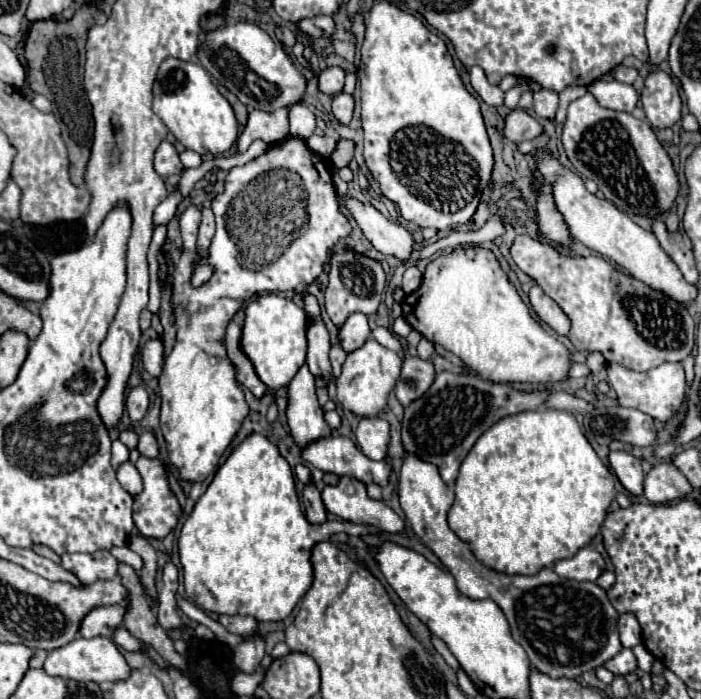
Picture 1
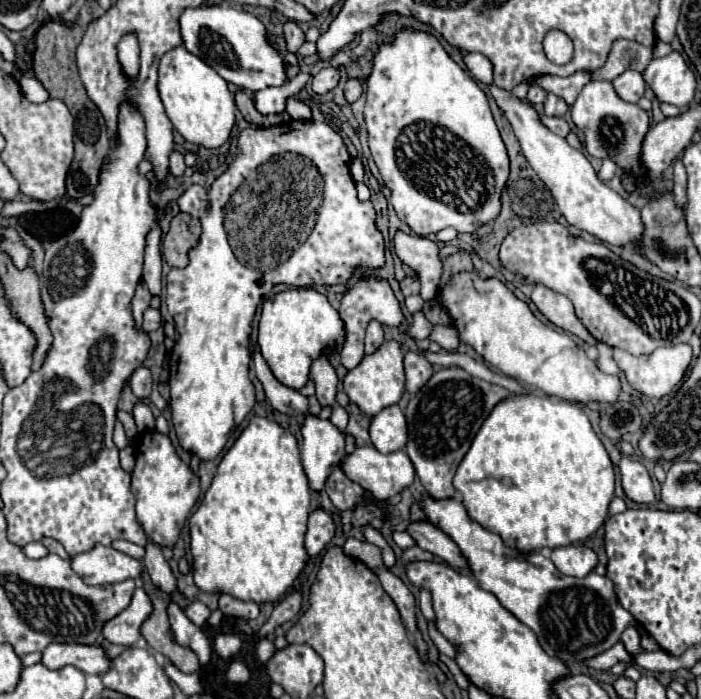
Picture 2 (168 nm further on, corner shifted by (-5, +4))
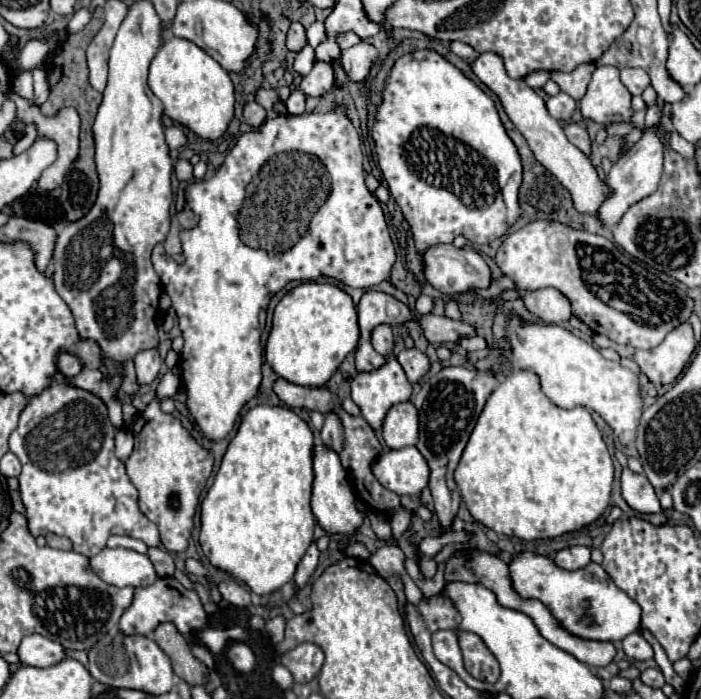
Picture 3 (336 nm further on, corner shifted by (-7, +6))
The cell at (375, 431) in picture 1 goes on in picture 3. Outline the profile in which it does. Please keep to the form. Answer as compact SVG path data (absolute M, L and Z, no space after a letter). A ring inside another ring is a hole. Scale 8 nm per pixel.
M412 402L394 404L382 424L384 444L392 450L412 446L418 440L418 412Z

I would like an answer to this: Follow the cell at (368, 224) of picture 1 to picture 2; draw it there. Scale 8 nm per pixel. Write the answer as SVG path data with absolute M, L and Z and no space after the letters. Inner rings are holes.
M398 232L394 238L394 248L398 258L416 272L422 284L420 296L424 300L436 298L440 290L442 270L444 270L444 262L440 258L440 246L430 238Z

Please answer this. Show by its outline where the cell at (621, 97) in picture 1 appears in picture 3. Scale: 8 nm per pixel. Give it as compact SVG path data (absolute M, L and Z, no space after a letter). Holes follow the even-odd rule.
M622 68L620 80L630 94L642 94L650 84L650 78L642 68Z

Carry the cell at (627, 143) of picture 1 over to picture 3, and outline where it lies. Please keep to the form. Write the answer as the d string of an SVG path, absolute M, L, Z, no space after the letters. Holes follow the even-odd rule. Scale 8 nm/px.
M598 66L592 74L584 98L578 102L580 114L598 124L624 124L630 122L632 96L624 88L614 66Z

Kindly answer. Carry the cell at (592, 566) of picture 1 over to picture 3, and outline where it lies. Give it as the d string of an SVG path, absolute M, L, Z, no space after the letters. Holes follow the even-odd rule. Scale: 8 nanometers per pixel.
M570 546L556 552L554 562L564 570L578 570L590 564L590 548L586 546Z

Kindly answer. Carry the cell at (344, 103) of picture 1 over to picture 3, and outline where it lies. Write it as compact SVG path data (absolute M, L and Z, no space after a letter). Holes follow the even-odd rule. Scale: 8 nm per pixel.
M360 42L350 50L342 52L342 66L352 82L362 82L368 76L370 66L374 64L376 58L378 50L366 42Z

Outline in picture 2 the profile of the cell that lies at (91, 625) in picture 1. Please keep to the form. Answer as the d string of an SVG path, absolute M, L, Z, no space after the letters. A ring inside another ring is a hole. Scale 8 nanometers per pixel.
M136 588L130 606L116 618L112 618L112 622L106 622L102 636L114 644L132 646L142 638L140 626L150 614L152 614L152 602L148 594L144 592L144 588Z

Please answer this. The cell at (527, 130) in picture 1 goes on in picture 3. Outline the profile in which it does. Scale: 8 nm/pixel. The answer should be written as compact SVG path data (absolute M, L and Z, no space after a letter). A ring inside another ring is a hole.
M566 122L562 128L564 128L566 138L568 138L574 146L578 146L584 154L590 154L590 146L592 146L592 142L590 142L588 132L584 130L584 126L574 124L574 122Z

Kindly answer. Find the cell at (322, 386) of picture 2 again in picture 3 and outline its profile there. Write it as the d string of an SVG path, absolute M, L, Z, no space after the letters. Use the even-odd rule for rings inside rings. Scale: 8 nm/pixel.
M328 412L324 416L324 428L322 428L320 436L326 446L334 448L336 452L342 450L342 422L336 412Z

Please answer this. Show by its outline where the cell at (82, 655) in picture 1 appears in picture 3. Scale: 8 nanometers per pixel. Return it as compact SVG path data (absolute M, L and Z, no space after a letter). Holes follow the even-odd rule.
M30 634L22 640L22 644L18 648L18 656L20 656L22 664L46 668L46 666L54 666L54 664L62 662L66 658L66 650L62 648L62 644L58 644L54 640L48 640L38 634Z

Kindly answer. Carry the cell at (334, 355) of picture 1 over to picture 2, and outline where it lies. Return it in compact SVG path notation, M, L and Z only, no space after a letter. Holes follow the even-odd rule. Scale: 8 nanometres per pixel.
M376 278L360 280L356 286L352 286L352 288L344 294L342 304L340 304L340 316L342 316L344 324L346 324L346 340L344 340L342 348L340 348L340 362L342 362L348 370L356 368L356 366L362 362L362 358L366 356L366 352L364 352L364 334L366 334L366 326L368 326L370 320L378 320L378 322L384 324L384 326L400 328L400 330L408 332L412 338L416 338L416 340L424 340L424 338L428 338L430 332L432 332L432 324L424 318L422 312L418 314L416 322L408 324L406 318L404 318L404 314L402 314L400 302L398 302L398 298L394 296L390 284L388 284L386 280L376 280Z

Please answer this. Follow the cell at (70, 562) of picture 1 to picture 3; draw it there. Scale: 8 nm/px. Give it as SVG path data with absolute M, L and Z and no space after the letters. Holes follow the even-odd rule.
M104 548L90 558L90 566L112 586L150 586L158 578L146 554L128 548Z

